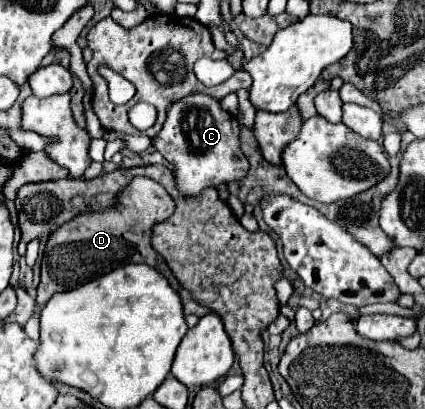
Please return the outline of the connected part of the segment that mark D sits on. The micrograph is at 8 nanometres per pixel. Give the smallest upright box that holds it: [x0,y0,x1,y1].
[36,178,212,316]

